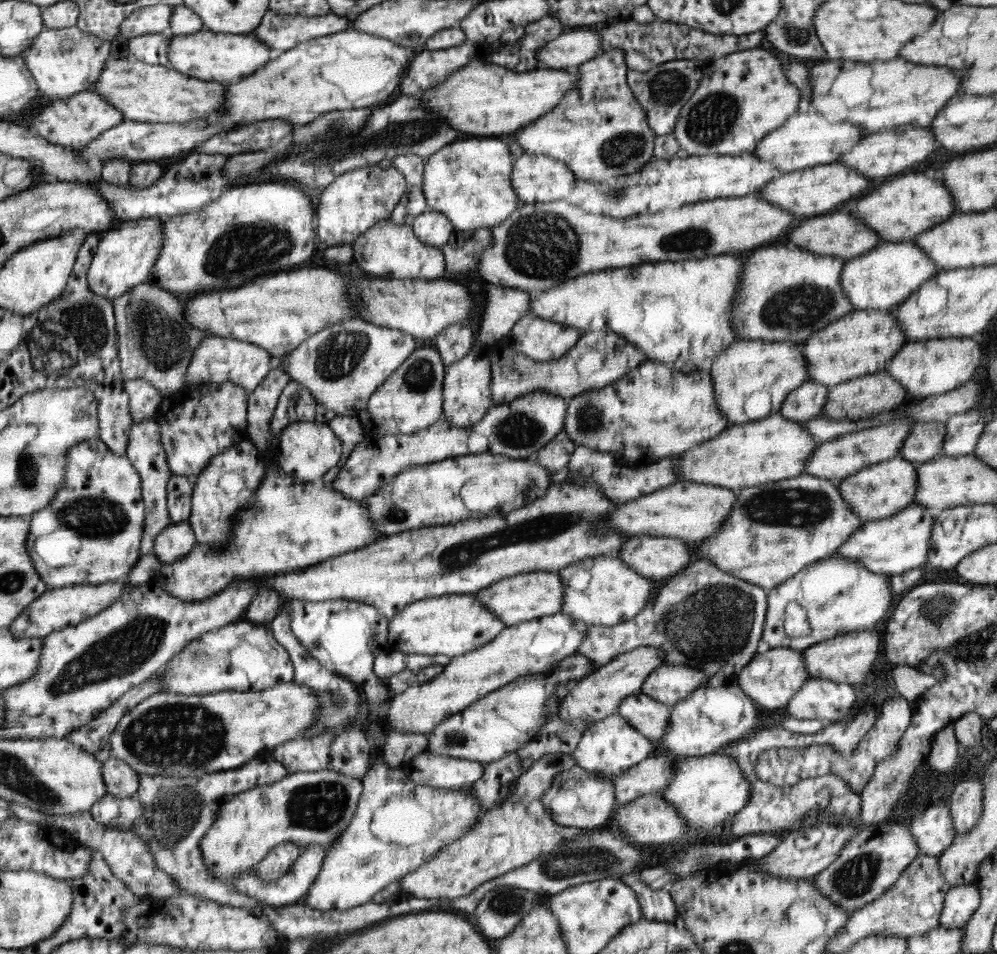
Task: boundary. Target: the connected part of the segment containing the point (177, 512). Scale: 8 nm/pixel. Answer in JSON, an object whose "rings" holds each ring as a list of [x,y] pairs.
{"rings":[[[172,473],[167,486],[167,508],[172,523],[186,522],[192,508],[194,482],[186,476]]]}

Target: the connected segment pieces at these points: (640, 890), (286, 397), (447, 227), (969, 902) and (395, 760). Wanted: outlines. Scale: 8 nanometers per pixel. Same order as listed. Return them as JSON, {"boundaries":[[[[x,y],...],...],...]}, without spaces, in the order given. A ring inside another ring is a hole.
{"boundaries":[[[[636,869],[633,873],[623,874],[619,879],[639,894],[639,900],[644,918],[653,922],[668,922],[678,924],[678,911],[667,888],[652,890],[640,877],[642,869]]],[[[291,382],[282,391],[274,409],[270,423],[271,433],[278,437],[283,428],[293,422],[329,423],[337,415],[320,404],[305,386]]],[[[430,209],[416,216],[411,226],[420,240],[432,247],[445,245],[455,231],[451,220],[444,213]]],[[[972,883],[950,887],[946,893],[944,908],[940,913],[939,926],[964,928],[968,920],[978,911],[981,903],[979,888]]],[[[386,731],[383,739],[386,741],[382,746],[382,758],[385,760],[387,769],[402,769],[402,766],[412,760],[418,754],[425,752],[427,738],[420,733],[401,733],[400,731]]]]}

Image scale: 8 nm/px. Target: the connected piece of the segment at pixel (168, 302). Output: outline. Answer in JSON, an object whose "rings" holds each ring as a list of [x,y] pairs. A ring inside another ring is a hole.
{"rings":[[[147,279],[143,283],[130,288],[128,292],[124,293],[124,296],[116,298],[112,304],[118,339],[120,381],[126,382],[134,378],[142,378],[151,382],[162,396],[169,396],[178,391],[183,386],[189,361],[192,361],[196,348],[198,348],[204,338],[207,338],[206,332],[196,330],[190,324],[186,324],[186,319],[184,319],[184,301],[180,302],[174,296],[174,293],[152,284]]]}

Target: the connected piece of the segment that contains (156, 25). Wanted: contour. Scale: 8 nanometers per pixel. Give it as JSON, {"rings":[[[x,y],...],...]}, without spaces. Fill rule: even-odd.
{"rings":[[[158,3],[139,8],[121,24],[121,31],[116,39],[126,37],[130,40],[137,36],[167,32],[171,28],[173,11],[172,5]]]}

